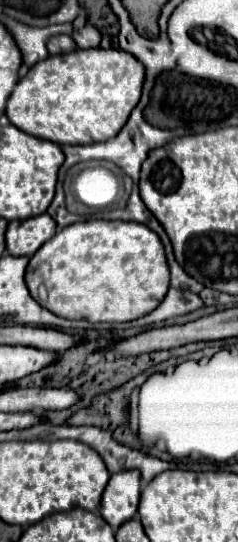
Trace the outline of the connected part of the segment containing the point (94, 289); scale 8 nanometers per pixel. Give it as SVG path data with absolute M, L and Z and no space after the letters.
M75 222L47 240L25 274L31 296L69 320L129 322L155 310L169 290L169 264L159 236L139 222Z

